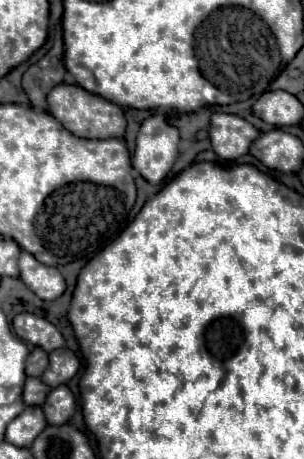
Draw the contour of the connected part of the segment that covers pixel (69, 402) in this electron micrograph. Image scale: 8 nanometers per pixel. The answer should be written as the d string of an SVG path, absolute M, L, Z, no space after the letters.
M63 384L57 386L49 392L45 404L43 404L43 412L49 424L65 424L69 422L69 418L75 412L75 396L73 392Z

